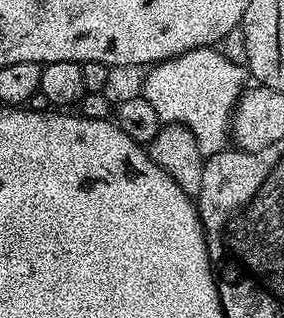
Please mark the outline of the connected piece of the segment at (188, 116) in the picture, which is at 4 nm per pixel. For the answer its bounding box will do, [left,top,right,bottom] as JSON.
[143,47,249,157]

